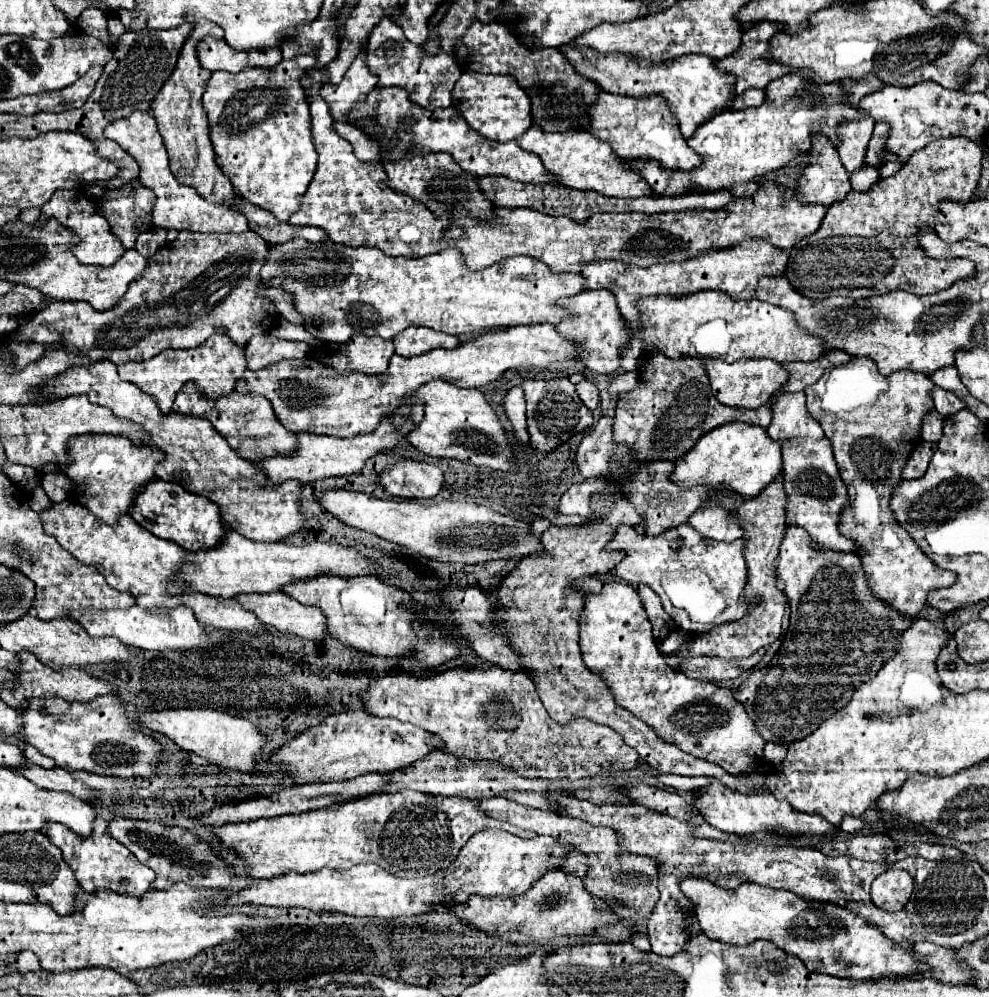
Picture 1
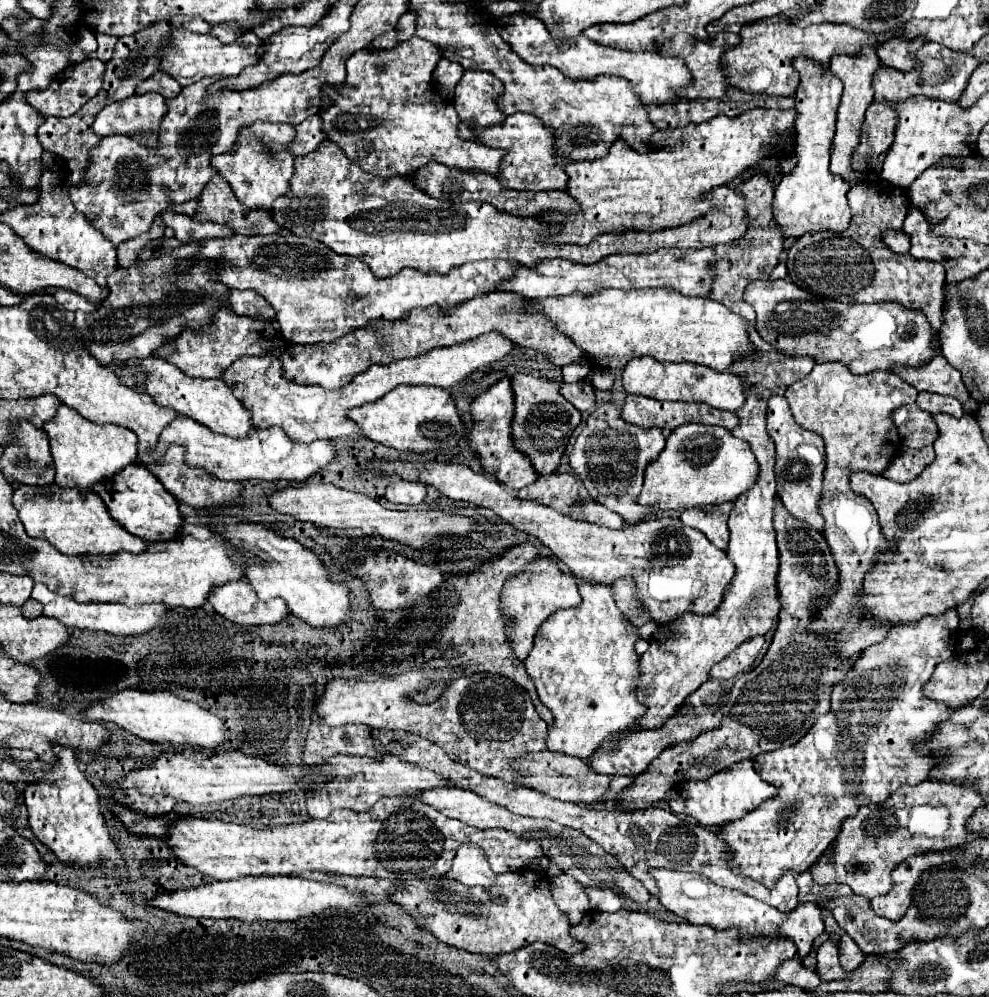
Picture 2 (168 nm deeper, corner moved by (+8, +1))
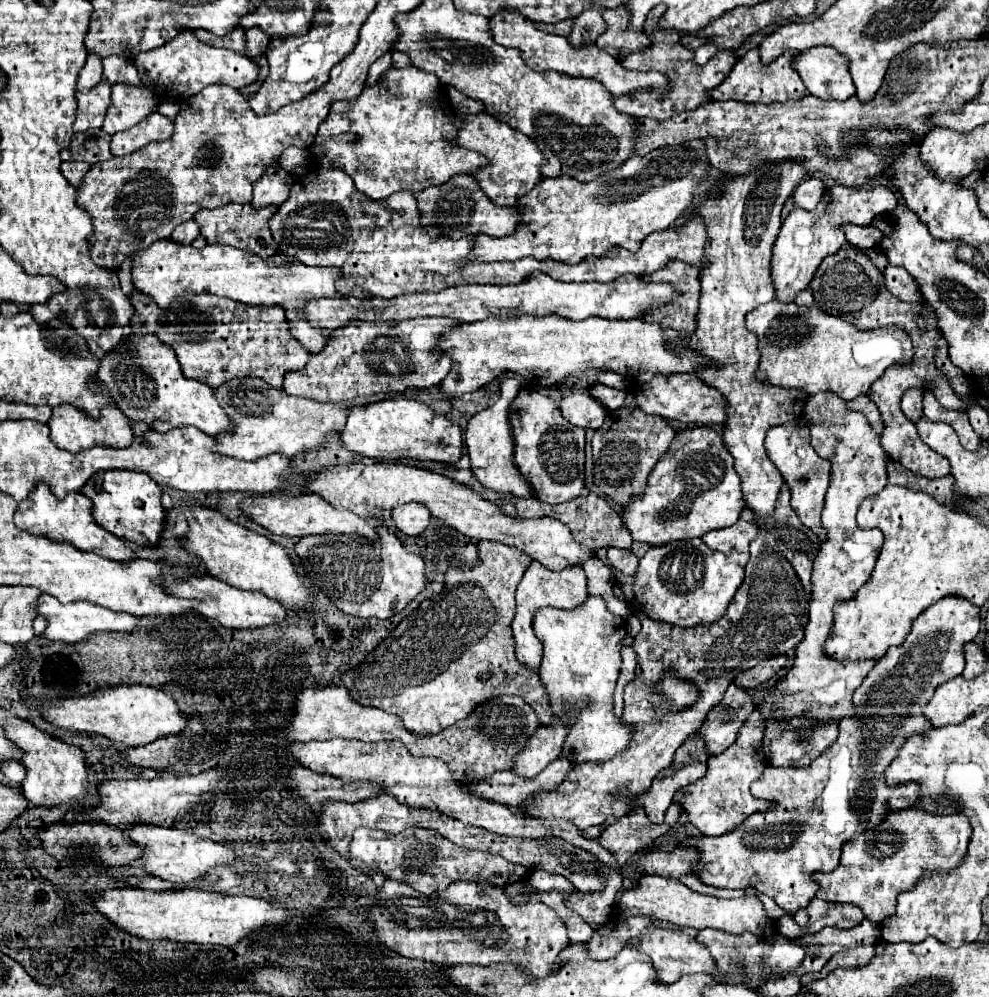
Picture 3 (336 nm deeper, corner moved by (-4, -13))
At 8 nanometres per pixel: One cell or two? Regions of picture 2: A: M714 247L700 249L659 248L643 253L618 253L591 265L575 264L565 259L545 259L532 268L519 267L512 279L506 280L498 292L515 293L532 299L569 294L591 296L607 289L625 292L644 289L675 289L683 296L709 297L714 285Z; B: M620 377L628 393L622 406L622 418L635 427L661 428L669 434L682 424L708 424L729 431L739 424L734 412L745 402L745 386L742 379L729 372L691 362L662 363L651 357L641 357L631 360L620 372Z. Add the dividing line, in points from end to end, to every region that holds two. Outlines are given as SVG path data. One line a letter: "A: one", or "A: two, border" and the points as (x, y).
A: one
B: two, border (628, 394), (645, 395), (657, 400), (706, 403), (733, 413)

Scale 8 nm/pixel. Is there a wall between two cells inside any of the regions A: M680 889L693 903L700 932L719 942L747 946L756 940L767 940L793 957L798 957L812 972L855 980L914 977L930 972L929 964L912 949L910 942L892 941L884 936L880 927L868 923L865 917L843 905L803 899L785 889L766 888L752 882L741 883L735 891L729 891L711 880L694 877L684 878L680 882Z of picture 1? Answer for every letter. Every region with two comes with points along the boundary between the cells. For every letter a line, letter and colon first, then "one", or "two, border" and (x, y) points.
A: one

